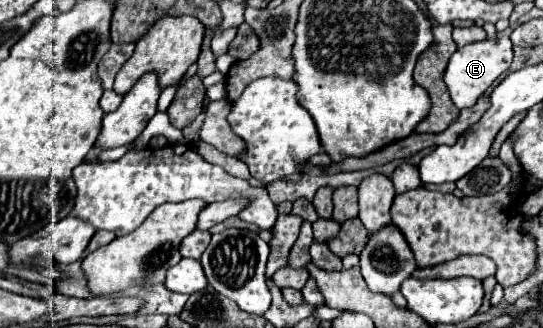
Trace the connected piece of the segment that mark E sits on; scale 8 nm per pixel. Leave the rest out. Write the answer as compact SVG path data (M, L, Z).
M496 35L494 39L484 39L478 43L470 43L460 47L448 63L448 69L444 73L446 87L450 91L450 97L458 109L474 107L478 97L510 67L512 63L512 41L508 35Z

